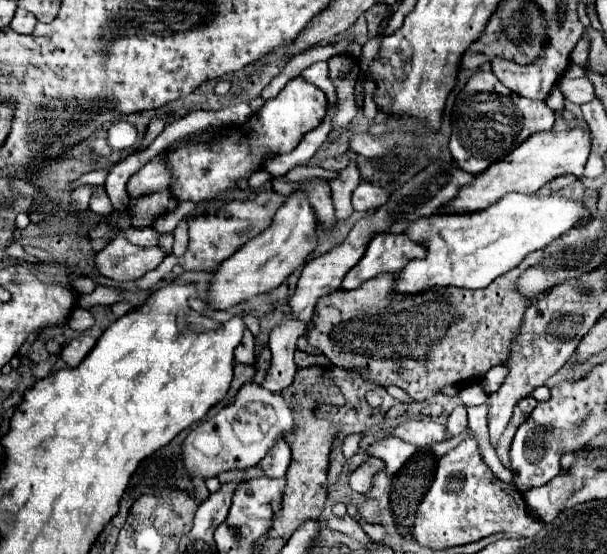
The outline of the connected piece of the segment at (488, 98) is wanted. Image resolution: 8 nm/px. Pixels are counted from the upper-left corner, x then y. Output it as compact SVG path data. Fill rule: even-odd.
M477 72L467 80L465 88L455 98L449 150L461 170L481 174L491 164L511 154L511 150L515 150L531 134L551 130L553 122L555 114L543 100L531 100L511 92L495 78L493 72Z

